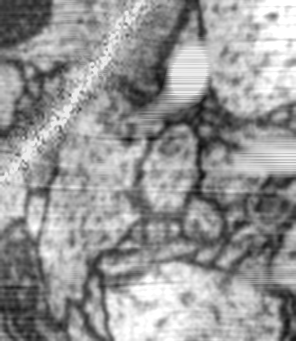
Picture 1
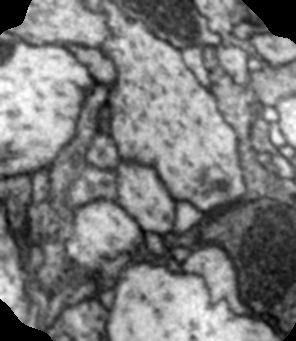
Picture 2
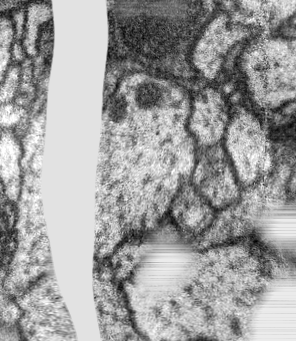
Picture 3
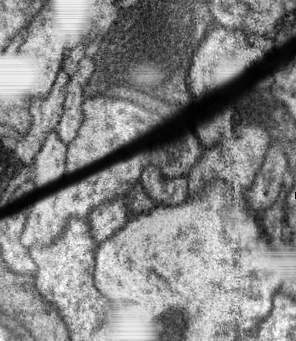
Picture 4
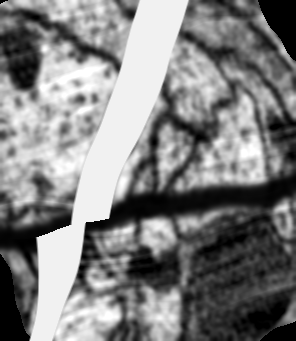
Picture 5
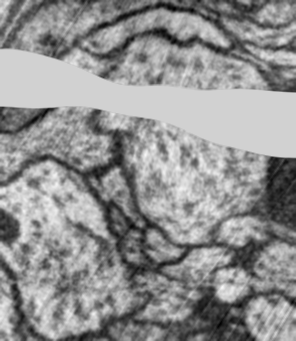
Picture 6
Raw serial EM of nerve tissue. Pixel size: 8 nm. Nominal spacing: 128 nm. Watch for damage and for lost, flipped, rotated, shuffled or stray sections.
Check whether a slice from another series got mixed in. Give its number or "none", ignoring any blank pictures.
none

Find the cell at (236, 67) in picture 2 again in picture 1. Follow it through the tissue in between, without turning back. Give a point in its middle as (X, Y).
(13, 210)

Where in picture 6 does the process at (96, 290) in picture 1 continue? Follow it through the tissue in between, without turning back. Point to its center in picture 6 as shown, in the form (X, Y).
(113, 187)

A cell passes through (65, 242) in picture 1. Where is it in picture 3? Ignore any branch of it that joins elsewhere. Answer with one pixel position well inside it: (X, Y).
(136, 158)

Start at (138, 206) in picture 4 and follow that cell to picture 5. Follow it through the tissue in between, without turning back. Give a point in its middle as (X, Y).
(145, 181)

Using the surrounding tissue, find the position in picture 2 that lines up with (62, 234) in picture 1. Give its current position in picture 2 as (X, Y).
(148, 54)

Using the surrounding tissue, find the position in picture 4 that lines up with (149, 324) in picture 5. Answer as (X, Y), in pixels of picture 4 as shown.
(249, 50)

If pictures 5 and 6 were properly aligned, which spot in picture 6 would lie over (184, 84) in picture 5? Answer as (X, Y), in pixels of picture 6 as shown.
(56, 134)

